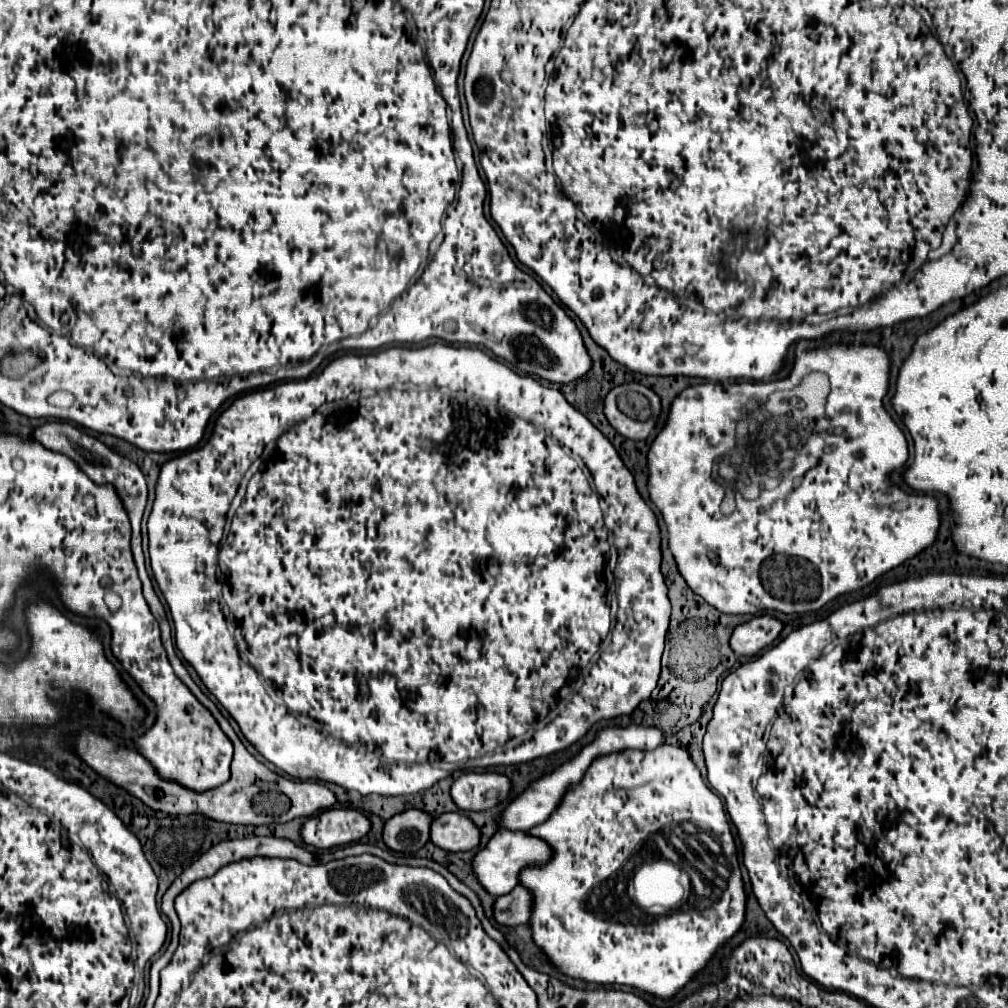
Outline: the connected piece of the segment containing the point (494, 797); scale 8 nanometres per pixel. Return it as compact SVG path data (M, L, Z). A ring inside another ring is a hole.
M464 773L452 785L452 799L464 811L486 811L506 801L510 795L510 779L504 773Z

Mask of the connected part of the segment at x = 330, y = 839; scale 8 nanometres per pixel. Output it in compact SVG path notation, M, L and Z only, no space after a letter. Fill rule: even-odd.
M334 807L308 819L302 827L302 837L308 845L330 849L362 839L372 829L366 813L352 807Z

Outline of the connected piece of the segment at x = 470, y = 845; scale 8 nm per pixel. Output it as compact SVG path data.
M442 813L434 819L430 841L446 851L472 851L480 845L480 829L462 813Z

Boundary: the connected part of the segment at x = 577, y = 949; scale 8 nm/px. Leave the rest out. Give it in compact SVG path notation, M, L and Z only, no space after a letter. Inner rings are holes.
M664 743L656 751L628 749L596 759L582 783L568 791L558 811L528 833L544 839L554 849L550 863L522 871L520 883L534 893L530 917L532 935L550 961L574 979L598 985L634 987L668 999L680 991L744 923L746 895L724 805L720 797L704 785L700 771L682 747ZM654 859L668 859L690 877L690 907L678 909L676 915L652 917L642 913L638 905L628 899L626 883L640 865Z

